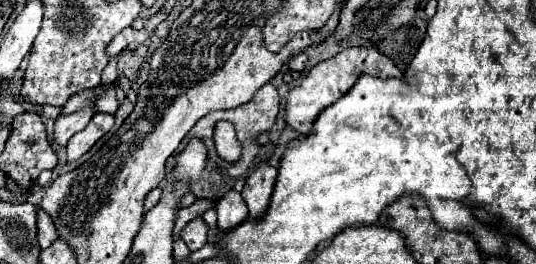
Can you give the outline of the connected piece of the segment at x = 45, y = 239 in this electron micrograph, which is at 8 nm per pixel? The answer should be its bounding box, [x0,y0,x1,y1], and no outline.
[38,210,58,248]

